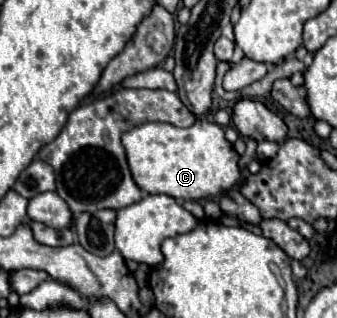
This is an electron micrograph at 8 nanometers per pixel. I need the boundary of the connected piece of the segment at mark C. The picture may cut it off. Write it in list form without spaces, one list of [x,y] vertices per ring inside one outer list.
[[[201,118],[189,128],[147,122],[127,130],[121,140],[127,152],[127,162],[129,162],[135,184],[149,194],[167,194],[171,198],[183,198],[183,200],[207,200],[207,198],[221,196],[241,180],[239,154],[233,150],[233,144],[227,142],[223,128],[215,122],[207,122]]]

